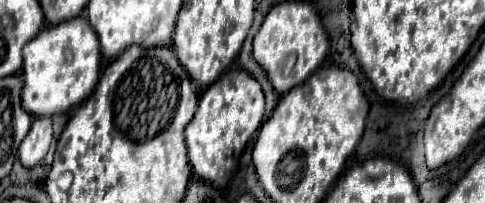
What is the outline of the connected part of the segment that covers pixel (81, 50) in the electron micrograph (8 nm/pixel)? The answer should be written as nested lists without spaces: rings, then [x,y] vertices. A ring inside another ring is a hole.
[[[78,16],[70,22],[44,28],[24,46],[24,90],[22,106],[36,116],[54,116],[82,104],[94,90],[100,74],[98,36],[86,18]],[[64,50],[72,52],[72,64],[64,64]]]

